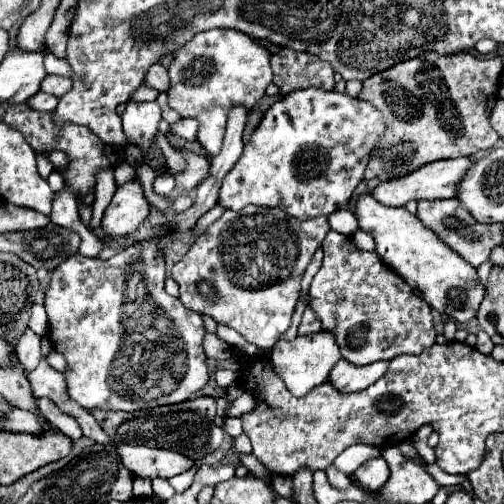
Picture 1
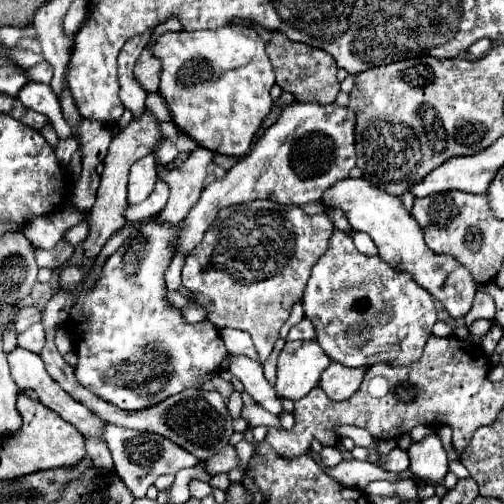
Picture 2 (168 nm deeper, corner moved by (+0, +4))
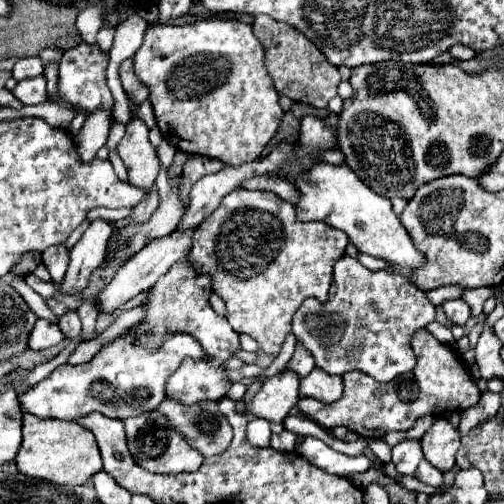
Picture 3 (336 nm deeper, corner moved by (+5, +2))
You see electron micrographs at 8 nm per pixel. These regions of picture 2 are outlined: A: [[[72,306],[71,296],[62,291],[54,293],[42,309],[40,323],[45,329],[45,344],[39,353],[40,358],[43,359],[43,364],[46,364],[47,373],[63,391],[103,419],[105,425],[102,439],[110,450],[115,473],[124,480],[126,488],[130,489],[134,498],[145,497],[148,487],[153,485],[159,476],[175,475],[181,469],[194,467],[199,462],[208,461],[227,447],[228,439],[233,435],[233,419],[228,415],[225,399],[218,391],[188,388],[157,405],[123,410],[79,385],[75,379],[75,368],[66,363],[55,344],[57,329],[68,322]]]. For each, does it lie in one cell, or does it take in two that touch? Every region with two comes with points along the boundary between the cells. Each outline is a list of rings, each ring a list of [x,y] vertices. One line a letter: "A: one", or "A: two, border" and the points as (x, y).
A: two, border (105, 423), (109, 422), (138, 431), (155, 432), (182, 446), (199, 461)

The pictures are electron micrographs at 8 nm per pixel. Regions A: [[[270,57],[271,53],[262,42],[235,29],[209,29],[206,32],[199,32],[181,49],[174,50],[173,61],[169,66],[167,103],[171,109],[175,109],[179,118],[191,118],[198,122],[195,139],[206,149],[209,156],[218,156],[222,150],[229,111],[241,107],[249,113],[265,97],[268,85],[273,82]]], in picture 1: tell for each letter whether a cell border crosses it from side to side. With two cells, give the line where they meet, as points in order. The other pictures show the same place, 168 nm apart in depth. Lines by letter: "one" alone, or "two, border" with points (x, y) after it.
A: one

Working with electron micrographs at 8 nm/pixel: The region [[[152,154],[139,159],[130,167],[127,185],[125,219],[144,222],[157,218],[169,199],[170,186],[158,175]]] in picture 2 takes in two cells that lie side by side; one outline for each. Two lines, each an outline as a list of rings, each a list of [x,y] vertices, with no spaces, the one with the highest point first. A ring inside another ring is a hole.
[[[150,154],[130,167],[127,185],[128,206],[135,207],[148,199],[158,176],[157,164],[153,155]]]
[[[157,176],[152,193],[135,207],[128,206],[125,211],[127,221],[144,222],[146,219],[157,218],[166,206],[170,194],[170,186],[162,176]]]

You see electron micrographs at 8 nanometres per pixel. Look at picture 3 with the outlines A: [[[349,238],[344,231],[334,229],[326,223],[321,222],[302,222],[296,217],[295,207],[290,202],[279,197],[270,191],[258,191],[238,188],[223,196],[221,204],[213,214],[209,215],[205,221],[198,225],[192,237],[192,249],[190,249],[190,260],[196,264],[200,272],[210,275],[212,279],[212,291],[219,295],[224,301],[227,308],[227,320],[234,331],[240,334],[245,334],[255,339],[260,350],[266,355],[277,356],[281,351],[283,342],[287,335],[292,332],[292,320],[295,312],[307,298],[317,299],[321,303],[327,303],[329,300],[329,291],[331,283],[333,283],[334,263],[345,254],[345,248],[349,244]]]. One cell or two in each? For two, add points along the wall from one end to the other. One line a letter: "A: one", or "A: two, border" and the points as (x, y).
A: one

